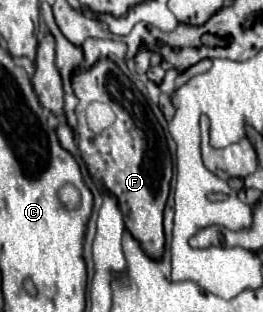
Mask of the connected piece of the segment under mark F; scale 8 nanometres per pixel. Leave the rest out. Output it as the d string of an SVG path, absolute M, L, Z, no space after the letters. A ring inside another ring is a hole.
M99 60L93 68L79 70L73 76L73 90L79 98L75 108L79 120L77 144L91 178L117 198L125 218L125 228L135 240L141 240L141 248L145 248L149 256L161 260L165 252L163 210L169 198L169 182L173 178L173 162L161 124L137 86L111 60ZM91 102L109 104L117 116L113 126L101 134L93 134L85 120L85 110Z

